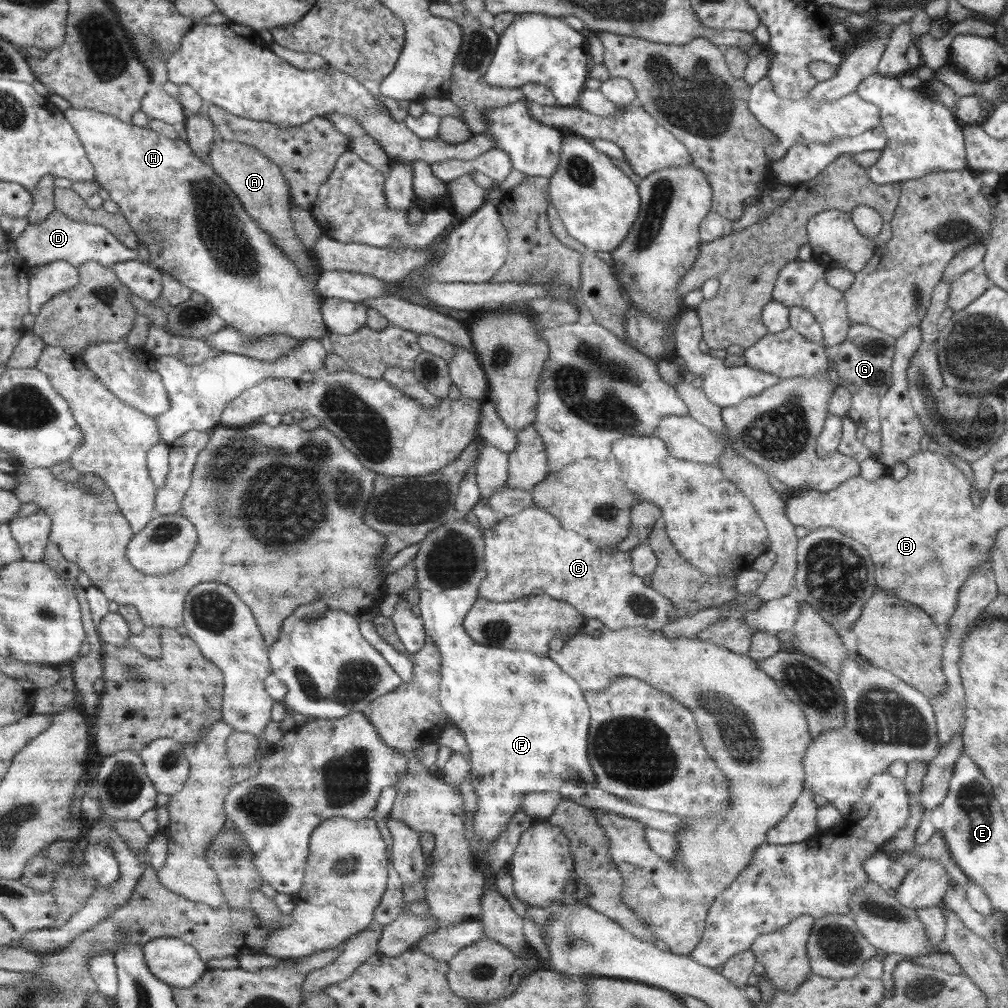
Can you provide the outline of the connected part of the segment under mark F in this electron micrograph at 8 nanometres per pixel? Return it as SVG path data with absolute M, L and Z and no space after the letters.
M458 519L431 531L420 543L419 552L413 559L416 569L414 585L419 594L419 617L423 620L427 636L435 642L441 658L440 704L454 726L461 730L468 746L468 782L476 791L478 800L478 811L472 819L475 833L481 842L479 848L476 848L476 856L482 862L487 882L492 884L497 878L489 868L487 852L499 834L503 833L512 816L521 810L524 794L558 791L566 782L597 786L588 764L591 714L585 691L550 657L525 650L484 647L470 638L464 630L463 620L478 600L480 583L487 573L482 532L470 522Z

